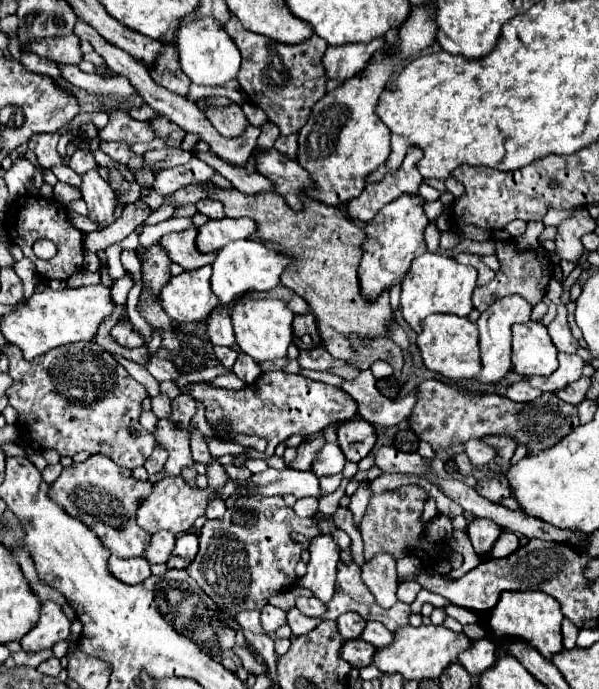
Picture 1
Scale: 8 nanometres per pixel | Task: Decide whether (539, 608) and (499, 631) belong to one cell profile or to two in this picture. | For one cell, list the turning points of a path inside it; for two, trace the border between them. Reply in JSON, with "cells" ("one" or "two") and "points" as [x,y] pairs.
{"cells":"one","points":[[506,608]]}

